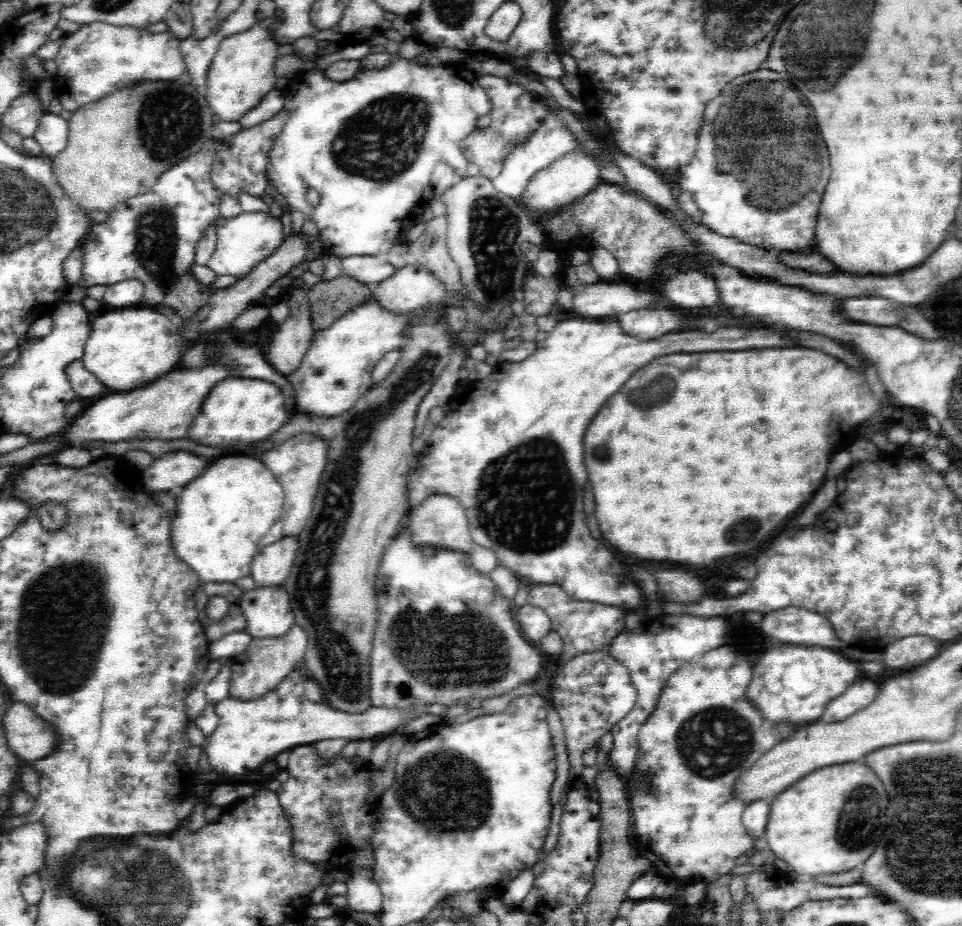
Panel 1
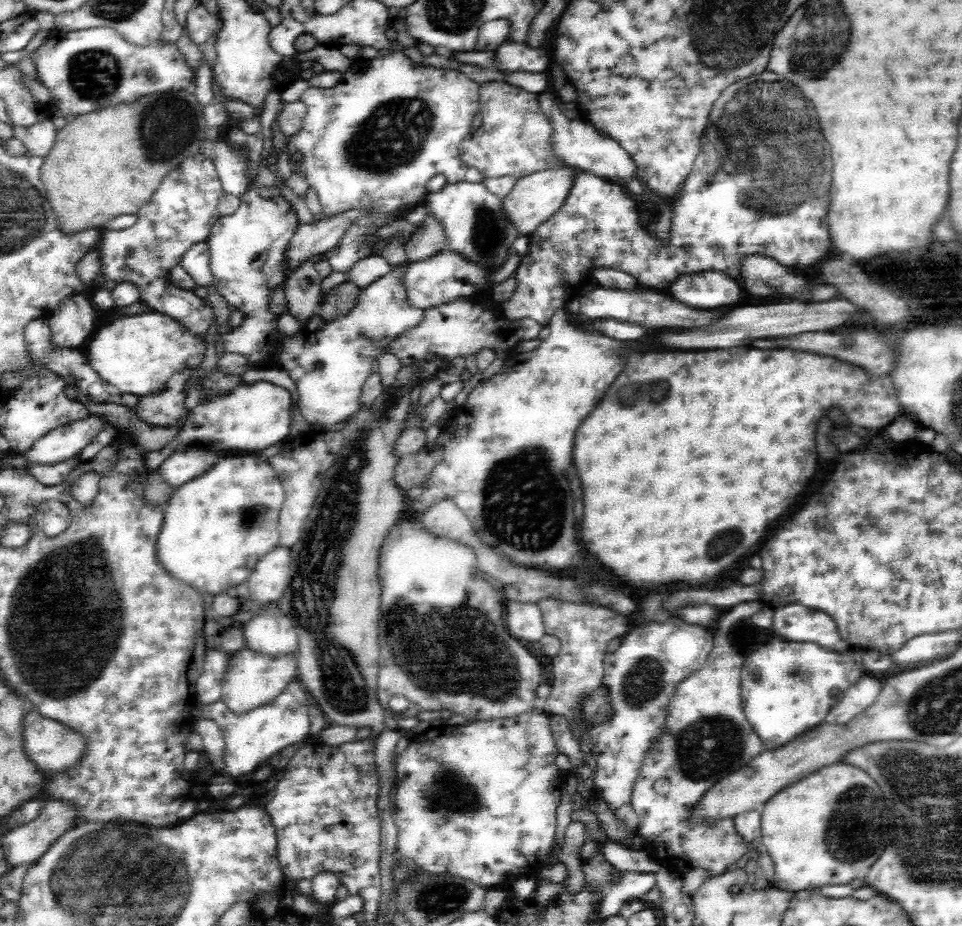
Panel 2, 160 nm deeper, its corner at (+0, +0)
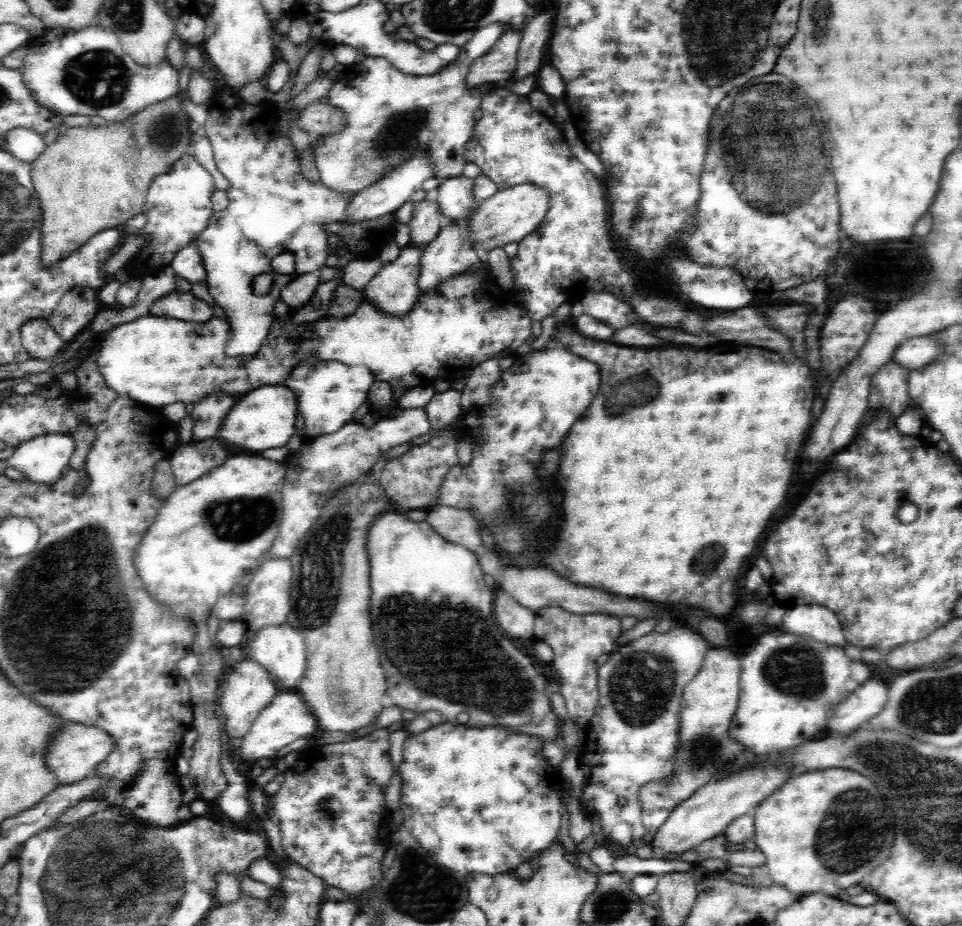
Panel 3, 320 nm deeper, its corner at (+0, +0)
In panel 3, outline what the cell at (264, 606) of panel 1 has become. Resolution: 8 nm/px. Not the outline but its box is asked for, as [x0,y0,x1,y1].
[249,624,307,692]

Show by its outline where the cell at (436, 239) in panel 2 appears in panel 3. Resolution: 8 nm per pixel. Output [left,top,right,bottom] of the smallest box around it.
[408,194,442,249]

